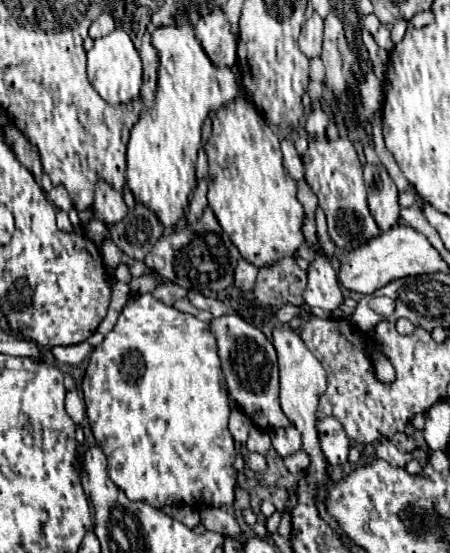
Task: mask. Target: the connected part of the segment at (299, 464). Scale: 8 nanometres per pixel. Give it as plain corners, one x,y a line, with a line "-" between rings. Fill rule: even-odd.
298,451
296,455
290,455
288,459
284,459
284,465
288,467
288,471
292,475
296,473
304,473
310,467
310,457
304,451

